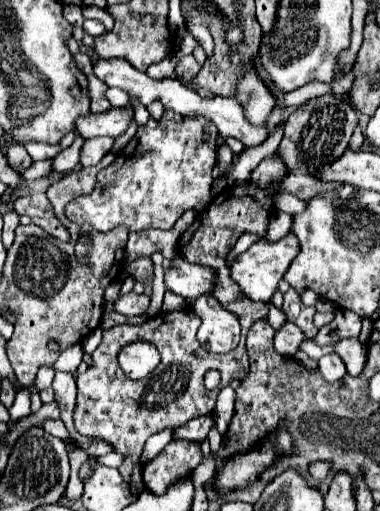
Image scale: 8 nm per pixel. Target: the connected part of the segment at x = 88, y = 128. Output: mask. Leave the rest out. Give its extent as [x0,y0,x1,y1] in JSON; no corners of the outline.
[75,106,133,138]

